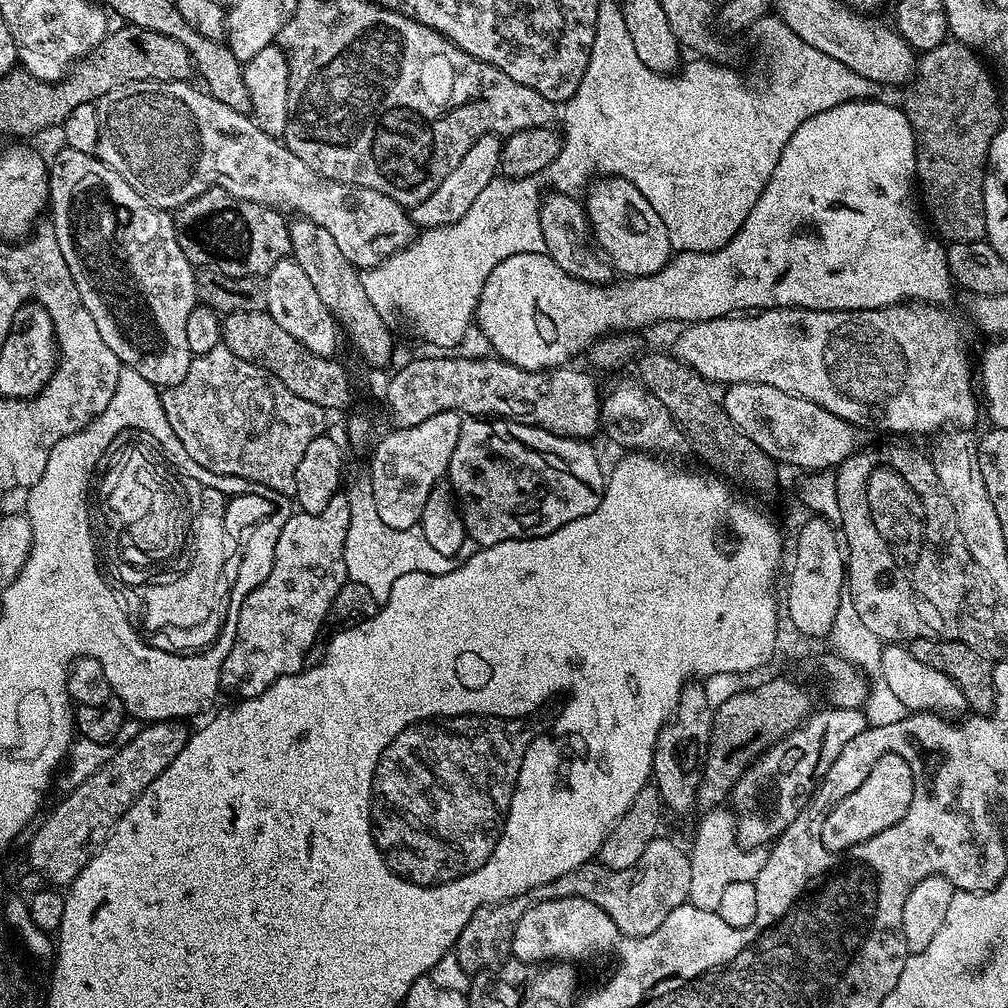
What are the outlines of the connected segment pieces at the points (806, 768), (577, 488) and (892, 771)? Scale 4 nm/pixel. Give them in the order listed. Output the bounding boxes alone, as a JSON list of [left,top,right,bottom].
[[730,706,868,848],[446,418,606,548],[820,753,914,852]]

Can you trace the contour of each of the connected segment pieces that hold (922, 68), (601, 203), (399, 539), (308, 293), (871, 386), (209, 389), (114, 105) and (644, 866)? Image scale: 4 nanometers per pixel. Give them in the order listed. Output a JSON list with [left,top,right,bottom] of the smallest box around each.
[[902,43,1006,242],[586,175,674,278],[346,474,457,602],[266,258,338,357],[674,302,982,434],[160,346,326,494],[96,80,418,270],[588,838,690,936]]

